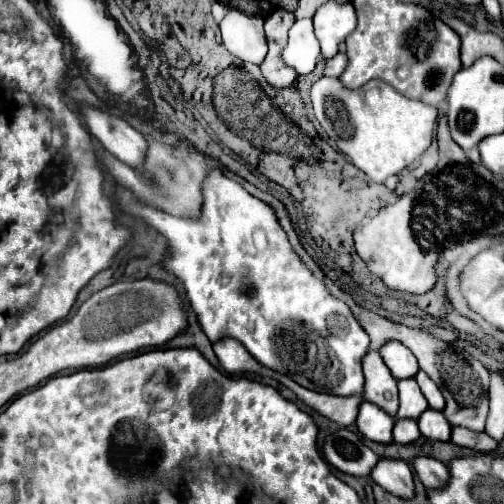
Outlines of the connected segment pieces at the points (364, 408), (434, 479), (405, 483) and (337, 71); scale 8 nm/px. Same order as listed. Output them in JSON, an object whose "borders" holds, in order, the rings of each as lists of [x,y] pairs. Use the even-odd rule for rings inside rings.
{"borders":[[[[367,400],[361,402],[355,424],[357,424],[357,430],[373,442],[381,442],[381,444],[393,442],[393,432],[391,432],[393,418],[387,412],[381,412],[381,408],[377,408],[375,404],[369,404]]],[[[417,456],[413,460],[413,468],[415,468],[415,472],[417,472],[417,476],[425,488],[443,488],[449,480],[447,466],[435,458]]],[[[379,458],[379,462],[371,470],[371,478],[399,498],[413,498],[413,474],[409,464],[403,460]]],[[[337,52],[337,56],[325,60],[325,72],[323,72],[323,76],[339,78],[343,74],[345,66],[347,66],[347,56],[343,52]]]]}

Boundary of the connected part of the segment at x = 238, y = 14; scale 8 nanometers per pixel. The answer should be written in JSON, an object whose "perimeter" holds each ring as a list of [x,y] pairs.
{"perimeter":[[[229,8],[219,26],[225,48],[231,54],[253,64],[261,64],[265,60],[267,38],[263,32],[261,16],[249,16],[237,8]]]}

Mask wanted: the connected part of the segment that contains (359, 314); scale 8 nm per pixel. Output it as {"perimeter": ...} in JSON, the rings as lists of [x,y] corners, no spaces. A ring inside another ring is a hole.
{"perimeter":[[[297,248],[297,254],[307,262],[307,266],[313,270],[313,274],[327,284],[327,288],[331,290],[333,296],[337,296],[337,298],[341,298],[341,300],[345,300],[349,304],[349,308],[353,310],[353,314],[359,320],[361,328],[371,336],[371,348],[379,350],[383,342],[399,340],[401,344],[405,344],[415,354],[415,358],[419,360],[419,368],[423,372],[427,372],[429,378],[443,392],[443,398],[445,398],[443,414],[445,414],[445,418],[449,420],[451,426],[465,426],[465,428],[469,428],[473,432],[485,430],[485,418],[487,418],[487,412],[489,412],[489,372],[487,372],[487,368],[479,360],[475,360],[469,352],[457,350],[455,346],[435,338],[427,330],[413,330],[409,326],[395,324],[395,322],[391,322],[391,320],[387,320],[387,318],[383,318],[383,316],[379,316],[379,314],[375,314],[375,312],[371,312],[367,308],[361,308],[349,294],[345,294],[333,280],[329,280],[321,272],[319,264],[305,252],[305,248]]]}

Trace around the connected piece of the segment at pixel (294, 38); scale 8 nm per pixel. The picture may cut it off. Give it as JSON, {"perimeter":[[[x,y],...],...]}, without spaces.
{"perimeter":[[[301,18],[289,30],[289,42],[283,50],[283,60],[287,66],[293,66],[297,74],[313,72],[319,58],[319,44],[313,32],[313,20]]]}

